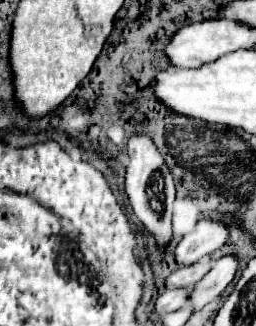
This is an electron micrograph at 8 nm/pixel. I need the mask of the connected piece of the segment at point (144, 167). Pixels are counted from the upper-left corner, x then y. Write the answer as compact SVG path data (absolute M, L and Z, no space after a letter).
M133 133L129 137L127 157L129 157L129 165L127 165L127 177L125 177L125 191L129 195L133 213L145 225L145 229L159 239L161 249L165 249L165 245L171 239L171 209L175 201L175 183L173 183L171 171L161 151L157 149L157 145L147 133Z

